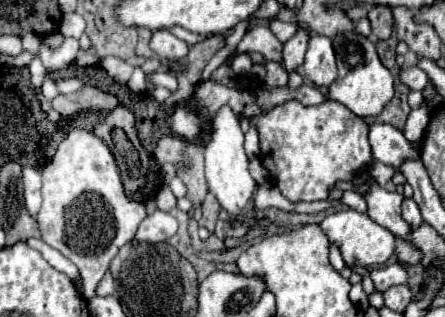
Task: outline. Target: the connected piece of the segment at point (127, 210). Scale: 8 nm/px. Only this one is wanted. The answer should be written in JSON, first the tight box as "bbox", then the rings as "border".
{"bbox":[37,128,145,300],"border":[[[71,128],[41,174],[43,204],[37,222],[43,240],[79,268],[85,290],[83,296],[89,300],[95,296],[95,288],[117,250],[135,238],[137,226],[145,218],[145,208],[125,196],[111,150],[101,138],[87,130]]]}

